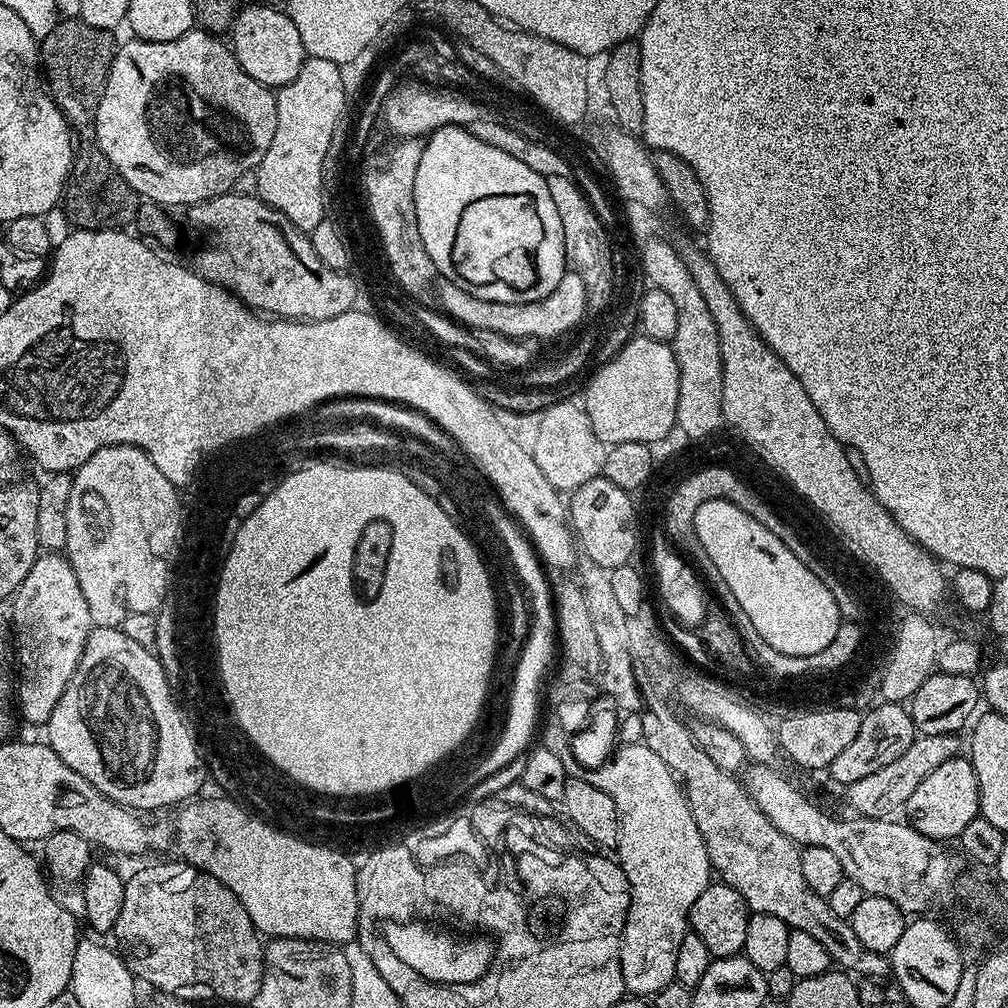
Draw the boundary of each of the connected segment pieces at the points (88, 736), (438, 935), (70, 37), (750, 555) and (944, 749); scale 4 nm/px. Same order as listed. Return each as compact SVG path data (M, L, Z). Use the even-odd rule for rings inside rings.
M93 627L84 647L82 658L62 692L54 714L46 725L46 742L94 790L106 798L134 808L145 814L155 813L155 808L168 808L171 804L183 805L201 795L200 787L206 781L205 757L195 731L188 729L176 700L172 697L173 681L160 664L157 653L146 646L138 646L126 638L122 629Z
M389 920L383 925L382 938L390 946L390 950L410 970L422 974L422 978L433 980L436 984L473 984L487 975L486 940L483 935L476 934L473 940L463 940L460 936L451 936L448 932L439 932L439 927L428 922L405 922Z
M64 18L54 26L54 30L50 30L50 34L46 34L44 40L39 41L40 63L46 73L46 87L77 137L92 138L96 135L98 102L102 102L102 94L106 90L108 81L108 71L112 65L112 59L116 57L118 47L118 40L115 40L114 36L111 31L87 25L82 19Z
M711 500L698 506L698 514L694 514L694 530L698 534L698 542L702 542L702 550L710 554L710 562L714 562L720 580L726 582L728 595L738 598L739 605L754 624L754 630L758 630L758 634L774 650L789 656L800 656L817 654L830 645L842 621L834 594L830 594L812 570L798 562L796 553L774 538L762 522L728 500Z
M930 734L917 735L914 742L910 742L910 750L902 753L902 758L894 758L890 766L882 766L882 770L874 770L874 774L866 774L866 778L858 778L858 782L847 785L848 804L853 808L856 816L874 816L888 818L893 815L895 808L903 809L907 805L910 794L918 790L922 778L927 778L942 762L952 759L961 751L955 735L943 736Z

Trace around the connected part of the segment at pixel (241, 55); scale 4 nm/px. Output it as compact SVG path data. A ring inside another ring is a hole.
M245 3L241 8L236 21L230 29L230 47L236 55L236 60L258 82L266 87L279 90L294 78L298 78L298 72L302 70L306 59L306 53L302 46L302 37L294 22L288 17L287 11L271 8L268 4Z

